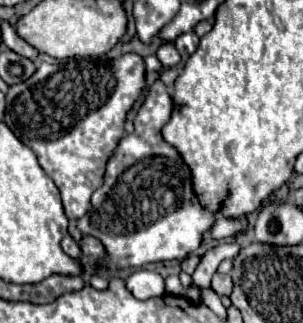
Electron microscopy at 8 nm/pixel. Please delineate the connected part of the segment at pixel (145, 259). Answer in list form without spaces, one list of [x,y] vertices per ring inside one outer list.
[[[153,83],[147,89],[147,97],[133,119],[133,125],[135,125],[133,135],[125,135],[119,141],[115,153],[107,161],[103,185],[91,197],[91,209],[77,223],[83,235],[97,237],[105,247],[105,257],[101,259],[99,269],[119,271],[119,269],[143,267],[145,263],[167,261],[167,259],[183,261],[191,251],[199,247],[201,237],[209,231],[209,227],[215,221],[215,213],[209,209],[203,209],[199,201],[195,199],[187,165],[183,163],[179,153],[161,137],[161,127],[169,121],[171,111],[173,111],[173,101],[167,95],[165,85]]]

